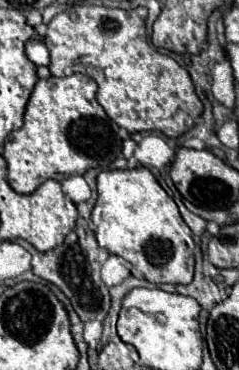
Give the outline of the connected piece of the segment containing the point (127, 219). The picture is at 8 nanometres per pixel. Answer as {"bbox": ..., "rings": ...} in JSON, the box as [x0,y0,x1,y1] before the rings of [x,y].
{"bbox":[91,167,195,283],"rings":[[[145,167],[101,171],[97,175],[97,201],[91,211],[95,237],[103,249],[129,261],[151,283],[191,283],[195,243],[177,203],[163,191]]]}

